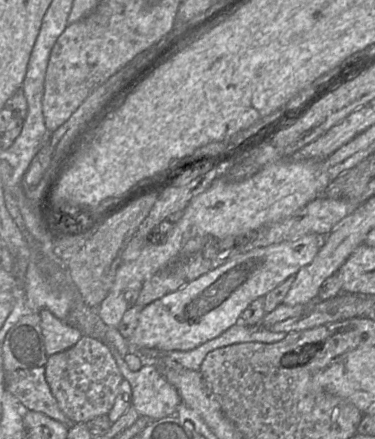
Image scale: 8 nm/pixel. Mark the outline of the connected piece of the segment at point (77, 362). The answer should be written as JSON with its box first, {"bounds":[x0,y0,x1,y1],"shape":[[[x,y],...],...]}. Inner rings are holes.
{"bounds":[45,336,124,423],"shape":[[[82,336],[73,347],[47,358],[45,379],[64,415],[73,423],[86,423],[109,413],[124,378],[108,346]]]}

